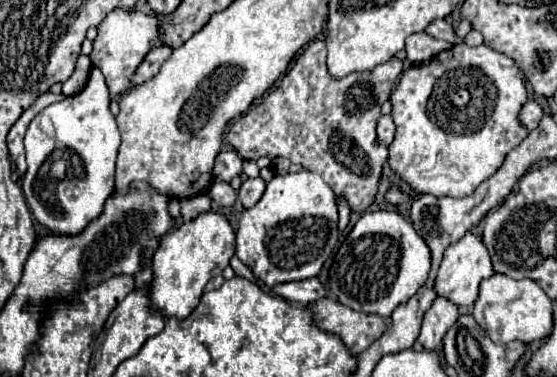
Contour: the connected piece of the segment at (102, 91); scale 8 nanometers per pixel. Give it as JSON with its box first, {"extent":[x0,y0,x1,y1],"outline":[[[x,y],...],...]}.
{"extent":[22,67,120,237],"outline":[[[94,67],[84,91],[46,107],[26,131],[28,171],[22,179],[22,189],[32,215],[48,233],[66,237],[82,233],[90,221],[102,215],[112,195],[120,133],[108,105],[110,95],[104,75]]]}

